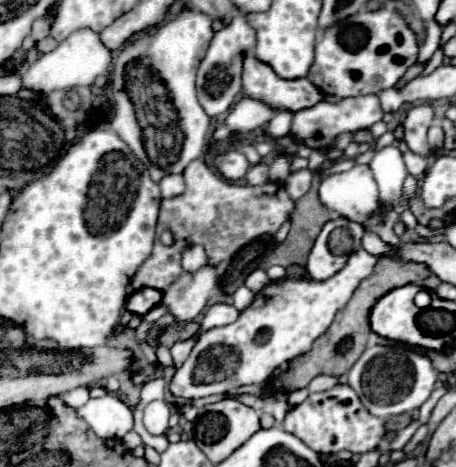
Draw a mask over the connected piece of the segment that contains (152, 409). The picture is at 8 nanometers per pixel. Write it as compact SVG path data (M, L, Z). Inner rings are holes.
M160 399L152 401L144 409L144 427L148 429L150 435L162 435L168 429L168 419L170 419L170 405Z

